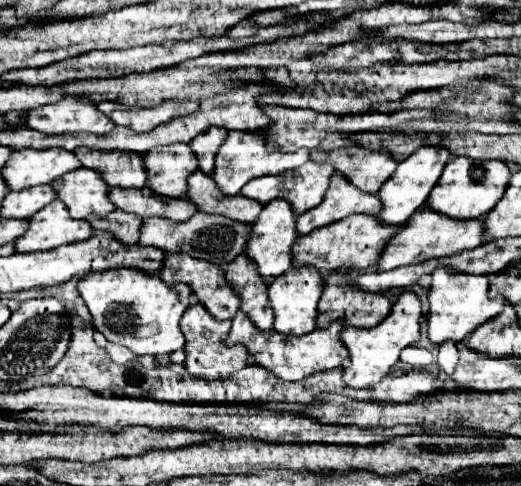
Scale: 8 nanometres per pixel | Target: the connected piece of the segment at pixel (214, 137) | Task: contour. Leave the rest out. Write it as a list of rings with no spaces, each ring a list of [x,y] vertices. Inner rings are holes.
[[[211,126],[207,132],[201,132],[199,136],[195,136],[189,144],[193,148],[193,152],[199,158],[199,170],[213,174],[213,160],[217,156],[217,148],[221,148],[221,144],[225,142],[225,136],[229,132],[225,128],[217,128]]]

